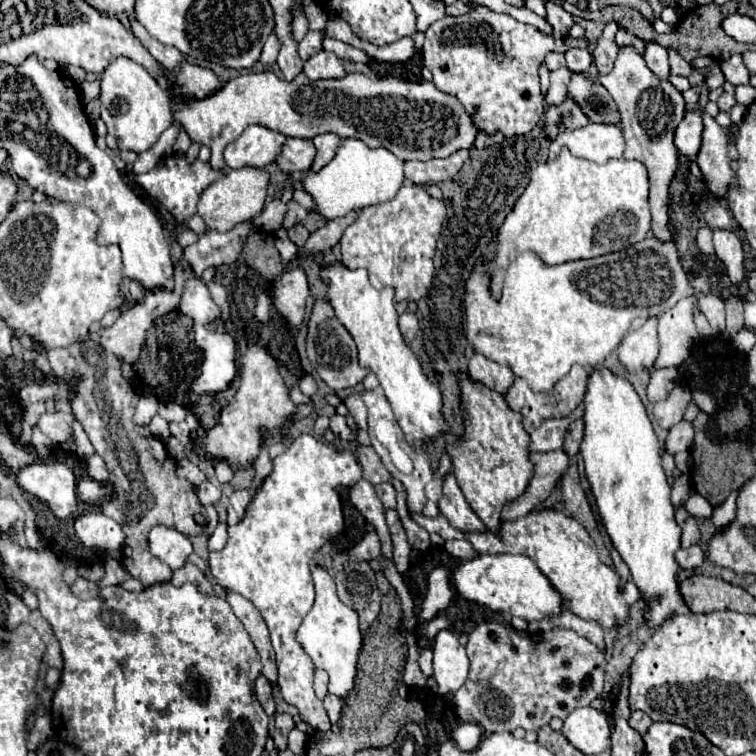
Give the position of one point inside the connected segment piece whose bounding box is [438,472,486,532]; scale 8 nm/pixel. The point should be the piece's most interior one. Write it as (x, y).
(453, 505)

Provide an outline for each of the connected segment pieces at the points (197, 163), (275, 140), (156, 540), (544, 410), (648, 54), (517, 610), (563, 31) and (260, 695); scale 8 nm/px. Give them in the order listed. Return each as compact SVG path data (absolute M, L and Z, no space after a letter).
M172 154L162 158L150 172L146 174L138 174L136 182L154 198L158 200L174 218L178 224L184 224L192 214L196 214L196 202L200 198L200 192L204 188L208 188L214 180L218 180L224 174L224 170L216 170L212 168L208 162L202 160L194 160L194 162L186 162L184 156L180 154Z
M252 124L224 150L224 162L228 168L264 168L272 164L284 144L286 136L270 128Z
M156 524L150 528L148 546L150 552L158 556L162 562L166 562L172 570L184 566L186 558L192 554L190 540L182 532L166 524Z
M576 364L576 366L572 366L572 370L570 370L550 392L540 392L540 394L536 394L536 392L530 390L530 386L528 386L522 378L516 378L514 384L512 384L512 388L510 388L508 394L506 394L506 402L508 402L508 406L510 406L514 412L522 414L522 418L524 418L522 424L524 424L526 432L532 434L544 420L548 420L548 418L562 418L562 416L570 414L570 412L580 404L580 400L584 398L584 394L586 394L586 384L588 384L588 372L586 372L582 366Z
M650 42L646 52L644 52L644 60L646 66L660 78L660 80L668 80L670 76L670 66L668 66L668 50L662 48L660 44Z
M476 552L470 560L460 560L452 572L452 582L456 592L470 602L486 606L494 612L508 612L520 616L528 622L542 620L548 614L558 614L562 610L562 598L552 588L548 578L536 568L528 556L520 554L484 554Z
M550 2L546 4L546 10L548 10L548 22L552 26L552 36L554 38L562 38L562 40L568 38L568 30L574 24L572 16L566 10L562 10L560 6L550 4Z
M260 676L260 678L256 680L256 698L258 698L260 704L264 706L266 714L268 714L270 718L274 718L274 714L276 714L276 704L274 704L274 698L272 698L272 686L270 686L270 682L268 682L264 676Z

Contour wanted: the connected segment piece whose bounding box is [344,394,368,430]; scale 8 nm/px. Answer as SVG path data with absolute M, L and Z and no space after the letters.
M350 394L350 396L344 400L344 404L348 406L350 414L354 416L358 428L360 428L360 430L368 430L368 424L366 424L366 406L364 406L360 394Z

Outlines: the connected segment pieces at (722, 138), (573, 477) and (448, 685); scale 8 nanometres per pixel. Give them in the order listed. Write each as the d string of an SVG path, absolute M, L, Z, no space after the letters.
M698 110L698 114L704 122L704 132L702 132L702 148L696 156L696 164L706 178L708 190L716 196L724 196L728 186L736 184L726 150L728 136L710 114L706 114L704 110Z
M572 462L570 468L568 468L568 470L564 472L564 476L562 476L562 494L564 494L564 506L566 506L566 510L572 514L574 520L578 520L578 522L588 530L588 534L590 534L592 540L596 542L600 560L602 560L604 564L612 566L610 552L608 552L608 548L604 546L602 534L600 534L598 524L596 524L596 520L594 520L592 506L590 506L590 502L588 502L588 498L586 498L584 488L580 486L580 476L578 476L576 462Z
M444 629L438 632L432 646L434 678L440 696L452 696L468 676L468 656L458 637L454 630Z

